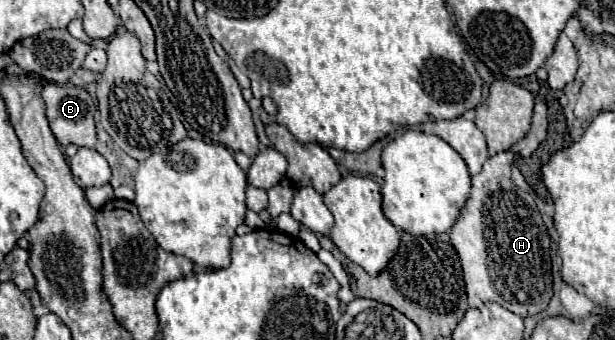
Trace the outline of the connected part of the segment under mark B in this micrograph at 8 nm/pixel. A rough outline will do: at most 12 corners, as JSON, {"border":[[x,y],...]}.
{"border":[[43,85],[55,139],[95,147],[95,103],[75,85]]}

